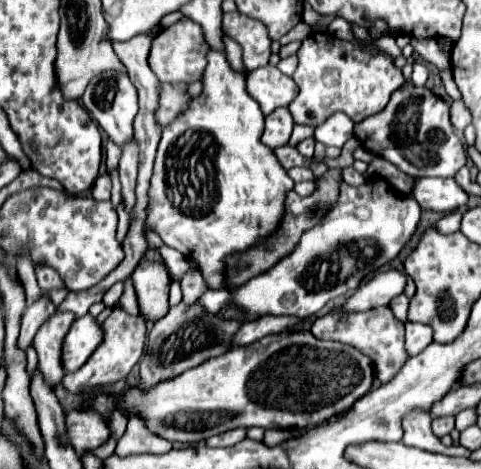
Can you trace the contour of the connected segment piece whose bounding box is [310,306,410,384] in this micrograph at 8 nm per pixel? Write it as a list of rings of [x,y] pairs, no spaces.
[[[380,306],[374,310],[364,310],[364,312],[344,312],[342,308],[334,308],[328,314],[316,318],[310,332],[320,340],[338,340],[342,344],[350,344],[362,350],[366,356],[372,358],[376,378],[382,384],[390,382],[410,358],[404,346],[404,324],[396,320],[390,306]]]

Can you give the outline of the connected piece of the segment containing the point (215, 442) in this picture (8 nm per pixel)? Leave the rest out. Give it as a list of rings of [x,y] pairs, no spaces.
[[[238,428],[238,430],[228,430],[228,432],[224,432],[224,434],[210,436],[210,438],[206,440],[206,446],[210,446],[210,448],[216,448],[216,446],[234,446],[234,444],[238,444],[240,440],[244,440],[244,436],[246,436],[246,430],[242,430],[242,428]]]

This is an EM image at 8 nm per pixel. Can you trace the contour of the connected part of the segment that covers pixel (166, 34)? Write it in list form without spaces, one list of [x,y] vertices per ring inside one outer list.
[[[182,18],[176,24],[162,28],[160,34],[156,34],[156,38],[152,40],[148,64],[160,82],[168,82],[168,84],[188,82],[188,84],[192,84],[192,82],[200,80],[206,70],[208,50],[210,50],[210,46],[206,46],[200,26],[196,22],[190,22],[190,18]]]

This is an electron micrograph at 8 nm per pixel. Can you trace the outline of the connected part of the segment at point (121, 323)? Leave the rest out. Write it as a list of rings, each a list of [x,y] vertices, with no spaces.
[[[116,304],[112,314],[104,320],[102,326],[104,326],[104,340],[96,348],[96,352],[88,358],[88,362],[80,370],[64,376],[62,384],[70,394],[88,394],[94,388],[106,388],[106,386],[116,384],[118,380],[122,380],[130,374],[130,370],[134,368],[134,364],[140,360],[140,356],[144,352],[146,324],[144,324],[142,316],[132,316],[120,304]]]

